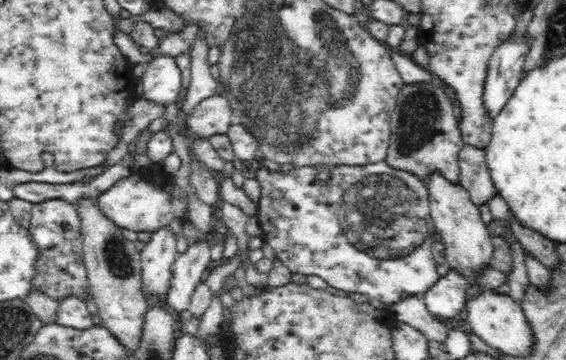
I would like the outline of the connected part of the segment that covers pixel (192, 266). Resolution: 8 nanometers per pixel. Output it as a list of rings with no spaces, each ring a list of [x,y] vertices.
[[[196,241],[174,261],[169,287],[164,294],[174,310],[184,312],[190,309],[191,296],[201,283],[202,272],[211,264],[210,247],[208,241]]]

